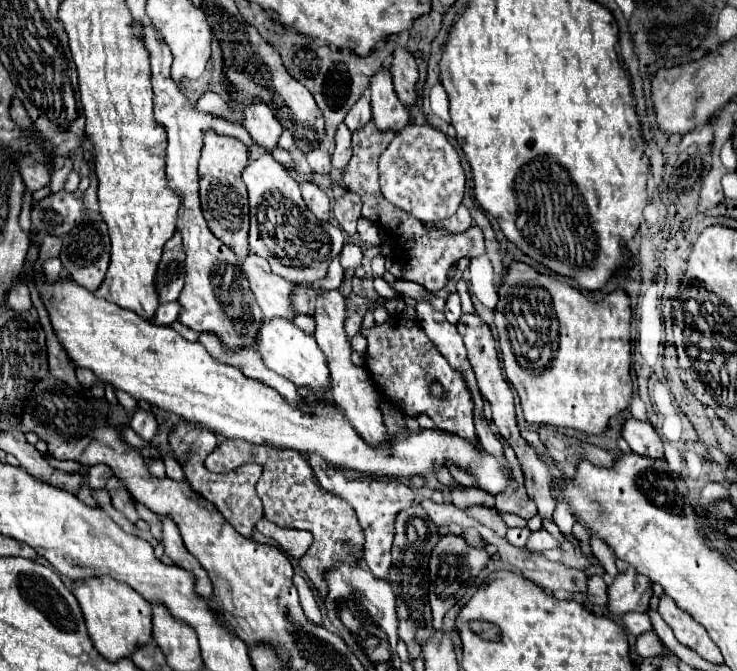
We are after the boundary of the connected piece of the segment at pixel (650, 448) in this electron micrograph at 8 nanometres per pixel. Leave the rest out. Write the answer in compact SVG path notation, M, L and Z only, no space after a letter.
M629 419L621 431L627 445L637 453L653 459L663 459L663 441L655 433L653 425L647 421Z

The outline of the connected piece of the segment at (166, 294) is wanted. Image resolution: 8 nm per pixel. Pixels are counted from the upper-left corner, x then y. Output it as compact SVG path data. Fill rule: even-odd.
M177 231L163 249L163 259L157 269L157 293L161 303L177 301L185 285L185 249L181 233Z

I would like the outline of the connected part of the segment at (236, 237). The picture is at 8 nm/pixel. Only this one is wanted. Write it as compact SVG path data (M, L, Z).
M205 133L205 145L199 159L199 177L201 177L201 207L205 221L211 233L221 239L239 261L249 255L249 205L247 205L247 189L241 179L241 171L247 167L249 151L247 147L235 139L217 133Z

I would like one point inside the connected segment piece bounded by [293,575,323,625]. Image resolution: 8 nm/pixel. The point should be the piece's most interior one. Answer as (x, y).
(309, 604)

